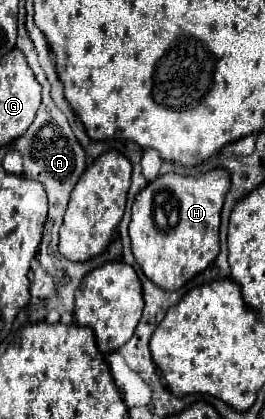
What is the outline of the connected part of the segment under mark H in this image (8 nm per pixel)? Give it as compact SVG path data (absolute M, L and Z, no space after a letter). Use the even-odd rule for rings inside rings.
M219 168L197 176L163 174L137 194L129 224L131 250L155 286L179 290L217 258L221 208L229 186L229 172Z

